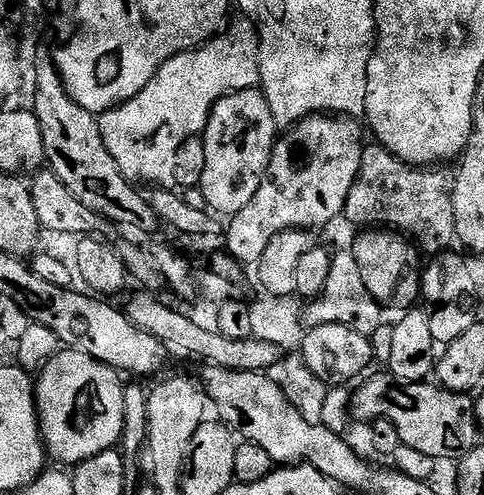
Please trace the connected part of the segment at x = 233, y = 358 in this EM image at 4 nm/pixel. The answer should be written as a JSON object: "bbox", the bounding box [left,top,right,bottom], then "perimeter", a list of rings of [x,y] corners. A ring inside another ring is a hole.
{"bbox":[125,291,285,373],"perimeter":[[[141,291],[140,294],[131,298],[125,314],[128,320],[139,330],[147,335],[152,335],[166,349],[170,358],[187,358],[188,355],[201,359],[214,368],[235,370],[238,373],[265,373],[273,365],[285,359],[284,350],[273,343],[261,341],[254,338],[247,340],[233,340],[223,337],[212,328],[205,329],[197,322],[188,319],[187,316],[171,311],[165,304],[159,303],[155,295],[149,291]]]}

